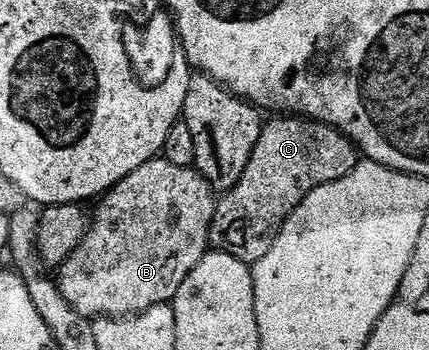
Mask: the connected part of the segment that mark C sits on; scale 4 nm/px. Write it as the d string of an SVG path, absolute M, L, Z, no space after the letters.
M274 116L263 125L260 140L256 140L256 148L252 152L252 160L248 160L248 168L244 168L244 176L231 190L225 191L217 199L214 208L214 219L210 229L210 246L215 251L236 256L236 260L253 264L268 256L268 248L276 244L276 236L284 228L284 224L296 212L296 208L316 188L329 182L348 176L358 167L359 151L353 142L331 126L323 122L315 122L301 116Z

